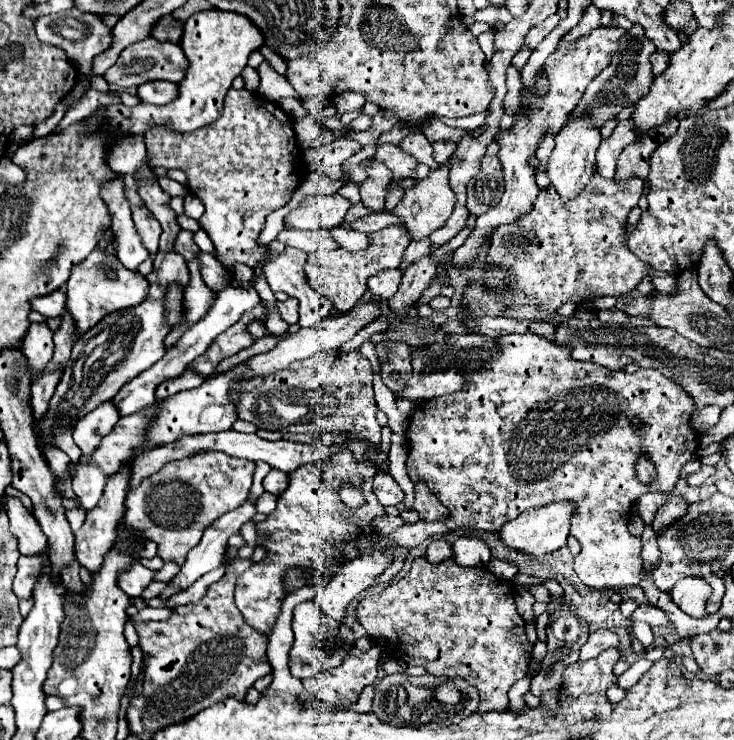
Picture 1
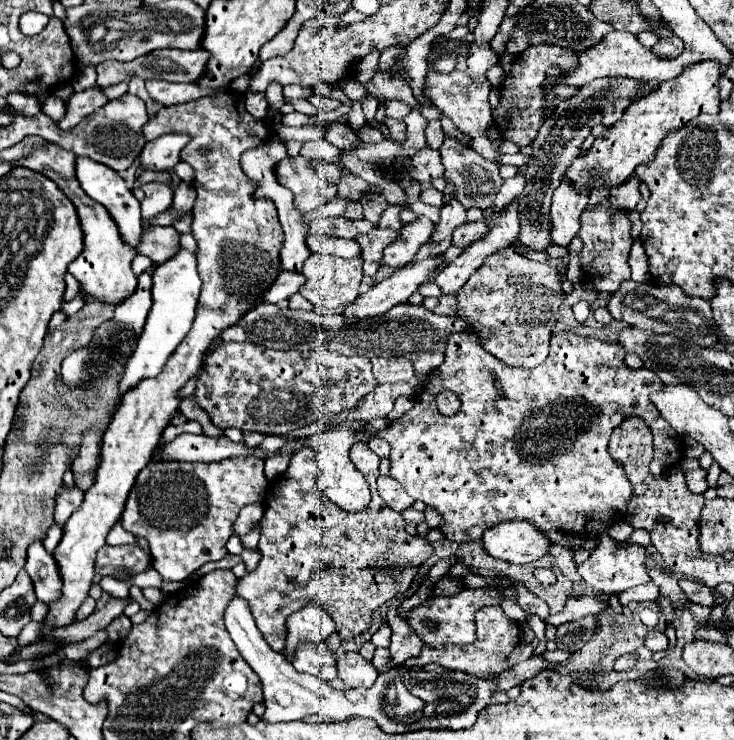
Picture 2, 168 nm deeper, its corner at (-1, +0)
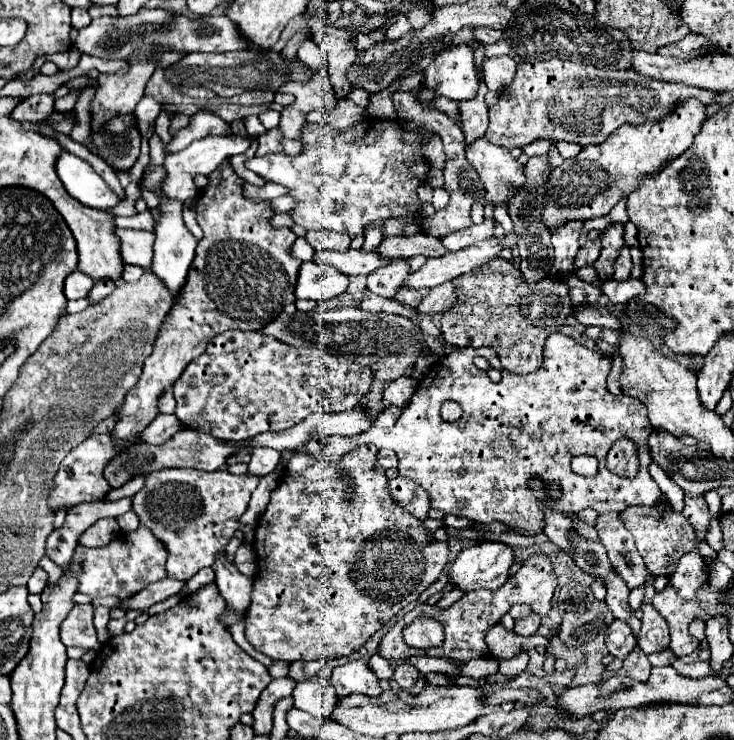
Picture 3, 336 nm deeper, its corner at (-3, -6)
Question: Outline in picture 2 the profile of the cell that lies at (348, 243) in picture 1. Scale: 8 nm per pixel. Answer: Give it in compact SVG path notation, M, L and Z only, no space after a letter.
M373 228L367 234L357 236L357 244L361 246L361 258L363 258L363 272L365 276L375 276L381 268L381 260L383 260L383 250L385 246L395 240L397 234L391 230L381 230L381 228Z

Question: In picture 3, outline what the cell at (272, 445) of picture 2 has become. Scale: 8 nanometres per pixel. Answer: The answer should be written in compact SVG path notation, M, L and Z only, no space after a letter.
M271 448L253 450L247 474L251 474L251 476L265 476L265 474L269 474L277 466L279 456L281 454L275 454L275 450L271 450Z

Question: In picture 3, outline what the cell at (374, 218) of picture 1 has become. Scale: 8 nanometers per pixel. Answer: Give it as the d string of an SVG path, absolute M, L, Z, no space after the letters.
M311 230L307 234L307 242L317 250L335 250L335 252L343 252L343 250L349 250L349 238L345 234L339 234L339 232L333 232L333 230Z

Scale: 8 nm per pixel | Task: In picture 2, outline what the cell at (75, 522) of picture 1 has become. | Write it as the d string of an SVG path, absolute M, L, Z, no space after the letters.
M54 521L47 531L47 535L43 540L43 545L47 552L52 553L57 547L63 536L63 528Z

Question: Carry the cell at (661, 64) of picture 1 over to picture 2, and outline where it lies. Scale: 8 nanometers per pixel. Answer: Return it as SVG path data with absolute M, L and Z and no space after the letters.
M671 36L669 40L659 40L651 50L653 50L655 56L671 60L671 58L677 58L683 52L683 42L677 36Z

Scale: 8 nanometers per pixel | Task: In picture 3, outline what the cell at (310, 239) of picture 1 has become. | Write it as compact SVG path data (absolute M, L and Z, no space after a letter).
M347 250L347 252L319 252L317 254L319 262L327 262L341 270L347 276L369 276L381 266L387 266L391 260L381 258L377 252L365 252L365 250Z

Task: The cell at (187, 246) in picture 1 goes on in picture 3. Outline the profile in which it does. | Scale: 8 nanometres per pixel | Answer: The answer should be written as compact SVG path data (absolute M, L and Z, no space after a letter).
M115 228L113 232L119 238L119 252L125 264L133 264L133 266L141 266L141 268L149 268L151 266L151 258L153 258L153 242L155 242L155 234L153 232L145 232L145 230L123 230L123 228Z

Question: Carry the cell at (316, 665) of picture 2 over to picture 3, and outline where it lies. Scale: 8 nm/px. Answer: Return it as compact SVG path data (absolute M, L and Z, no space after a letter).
M309 678L307 682L301 682L293 690L295 708L309 712L319 722L329 722L331 712L337 706L335 688L331 682L325 682L321 678Z

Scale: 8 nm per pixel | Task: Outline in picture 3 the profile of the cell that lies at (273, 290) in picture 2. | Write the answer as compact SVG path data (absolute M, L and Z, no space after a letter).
M303 262L297 278L297 298L329 300L343 294L349 286L349 276L323 262Z

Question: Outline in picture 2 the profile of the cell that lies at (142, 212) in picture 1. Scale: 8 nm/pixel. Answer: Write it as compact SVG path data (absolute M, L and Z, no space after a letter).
M149 182L145 186L145 198L141 200L141 218L143 218L143 228L151 228L149 218L161 214L165 208L169 208L173 202L173 190L169 184L159 184L159 182Z

